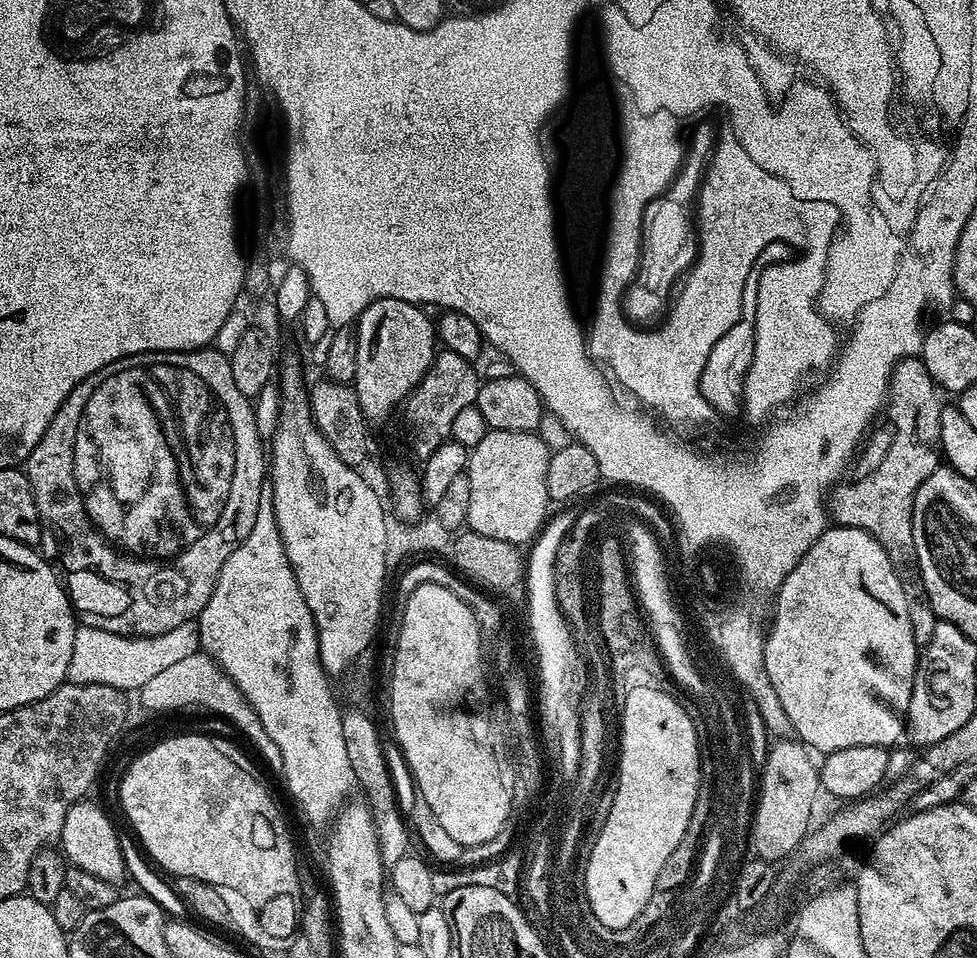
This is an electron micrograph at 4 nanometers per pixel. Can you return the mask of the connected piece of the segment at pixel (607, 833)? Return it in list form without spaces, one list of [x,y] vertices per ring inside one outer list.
[[[642,687],[631,694],[626,701],[626,719],[624,726],[624,780],[618,781],[618,794],[616,795],[616,808],[611,807],[608,815],[608,826],[602,827],[602,832],[598,834],[592,844],[588,862],[585,866],[584,884],[585,893],[588,896],[590,909],[594,912],[594,917],[602,922],[603,926],[610,928],[620,928],[630,925],[634,918],[642,912],[653,892],[656,891],[658,873],[662,871],[662,865],[666,858],[670,858],[674,846],[682,842],[682,834],[686,834],[686,826],[690,822],[690,814],[693,813],[696,795],[699,794],[700,786],[700,752],[699,739],[696,736],[694,722],[687,716],[681,701],[675,695],[671,696],[671,691],[654,690],[653,688]]]

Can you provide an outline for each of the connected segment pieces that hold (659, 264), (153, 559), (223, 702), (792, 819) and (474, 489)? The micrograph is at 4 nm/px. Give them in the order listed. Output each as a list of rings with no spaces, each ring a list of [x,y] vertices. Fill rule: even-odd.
[[[682,158],[680,166],[678,174],[673,175],[673,178],[665,185],[663,192],[652,199],[643,210],[643,224],[640,227],[640,267],[637,269],[637,277],[625,288],[622,297],[622,300],[630,300],[630,302],[622,302],[624,314],[636,322],[646,322],[648,310],[644,304],[648,304],[648,298],[654,298],[656,306],[658,306],[658,300],[667,301],[671,293],[672,282],[676,278],[678,280],[679,276],[691,267],[698,252],[692,221],[692,201],[699,191],[698,158]]]
[[[209,346],[196,348],[192,352],[143,352],[137,356],[127,356],[118,362],[110,362],[110,366],[90,374],[90,378],[86,378],[81,384],[74,386],[74,390],[70,390],[68,397],[58,406],[58,414],[54,414],[50,426],[46,426],[46,434],[42,434],[38,446],[34,446],[34,450],[28,455],[26,471],[40,515],[38,548],[44,559],[56,569],[64,591],[68,594],[68,600],[72,604],[72,611],[76,613],[79,623],[85,628],[110,630],[114,634],[123,636],[153,636],[154,634],[166,634],[166,630],[174,630],[178,626],[189,623],[194,614],[198,614],[206,606],[216,585],[221,566],[226,562],[229,554],[243,542],[246,534],[250,534],[250,526],[254,526],[254,518],[258,518],[258,506],[266,492],[266,444],[265,441],[264,444],[260,441],[260,428],[256,425],[256,412],[252,409],[253,401],[246,394],[242,394],[242,390],[238,390],[234,382],[234,374],[230,370],[228,356],[225,353],[215,352],[214,349],[215,347]]]
[[[203,651],[190,654],[188,660],[173,663],[172,668],[161,672],[160,676],[148,684],[144,692],[144,700],[152,708],[161,708],[164,714],[176,712],[179,708],[201,708],[204,712],[213,712],[216,716],[225,716],[254,747],[260,751],[260,756],[273,770],[279,770],[282,766],[282,754],[278,746],[274,746],[270,734],[262,730],[262,722],[258,722],[258,714],[244,700],[244,696],[234,686],[234,682],[220,667],[216,661],[204,655]]]
[[[796,738],[777,739],[767,751],[751,816],[755,839],[751,848],[759,849],[762,860],[780,862],[783,856],[791,857],[810,831],[812,807],[816,804],[816,795],[822,792],[818,764],[815,759],[812,761],[811,755]]]
[[[489,430],[486,438],[468,453],[466,475],[470,504],[467,527],[478,534],[486,534],[486,538],[502,538],[502,542],[517,546],[535,540],[549,515],[550,501],[546,490],[549,455],[546,442],[536,432]]]

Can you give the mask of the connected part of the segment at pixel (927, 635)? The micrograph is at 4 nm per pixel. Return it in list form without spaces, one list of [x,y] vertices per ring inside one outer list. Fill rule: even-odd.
[[[910,356],[899,360],[893,366],[892,374],[888,377],[888,395],[886,397],[886,413],[888,412],[888,432],[877,427],[871,433],[872,449],[868,452],[868,468],[872,472],[856,472],[845,475],[836,481],[830,492],[830,499],[826,507],[829,517],[841,528],[857,528],[866,530],[881,544],[902,582],[902,590],[906,594],[906,610],[910,613],[910,630],[914,634],[914,642],[918,646],[926,645],[930,638],[934,638],[934,626],[937,614],[934,606],[930,606],[930,598],[926,594],[926,586],[920,577],[920,567],[916,561],[914,538],[912,537],[912,511],[914,498],[918,494],[918,486],[934,474],[936,468],[941,467],[942,453],[940,451],[940,409],[942,400],[939,400],[938,389],[930,378],[923,359]]]

